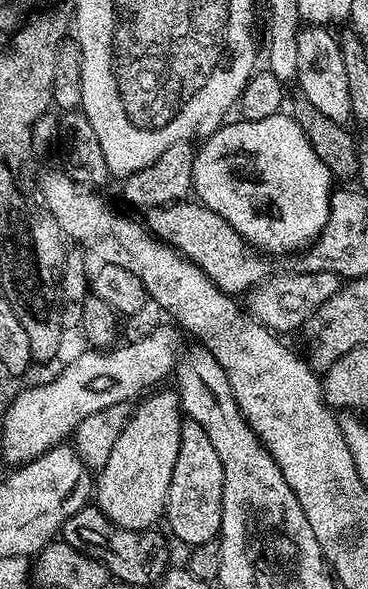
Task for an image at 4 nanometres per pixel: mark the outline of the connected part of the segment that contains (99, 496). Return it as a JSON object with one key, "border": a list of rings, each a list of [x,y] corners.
{"border":[[[152,392],[134,406],[117,443],[113,443],[109,463],[98,470],[93,501],[115,525],[126,529],[149,529],[158,526],[164,516],[169,483],[173,479],[173,463],[177,463],[179,432],[184,423],[179,394],[170,392]]]}

